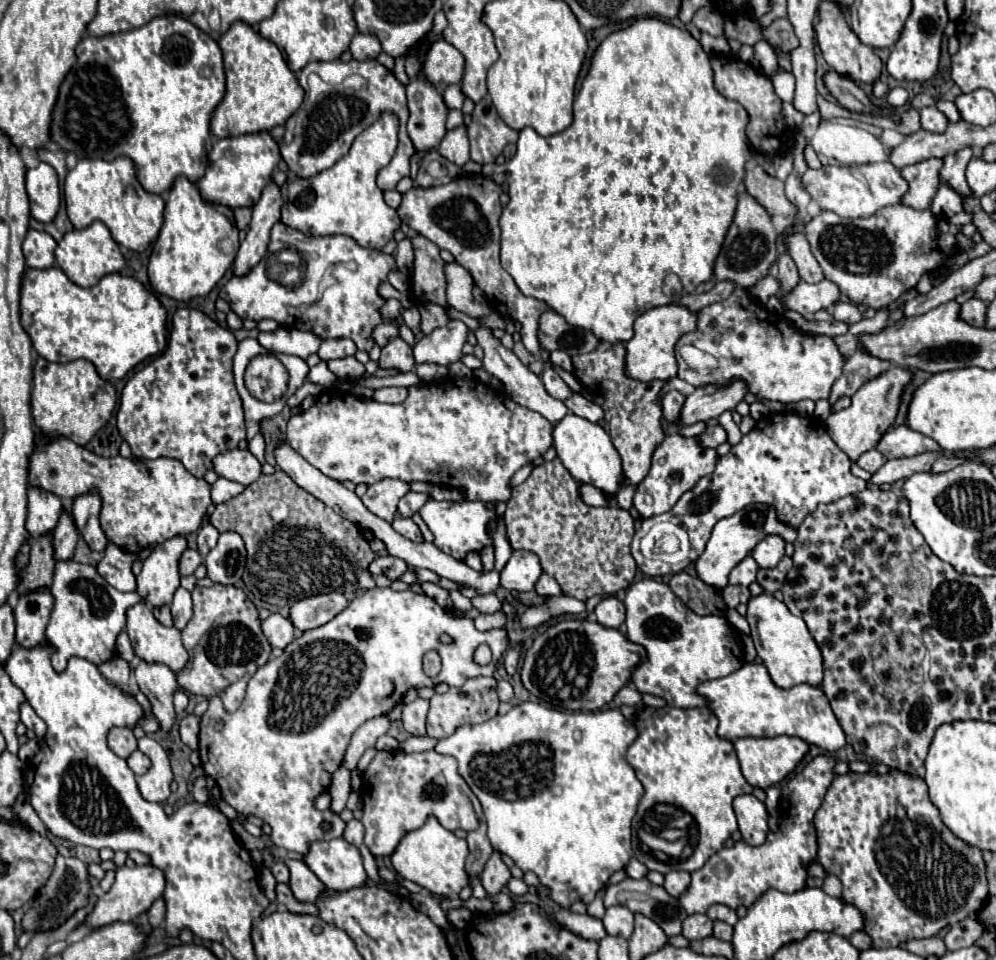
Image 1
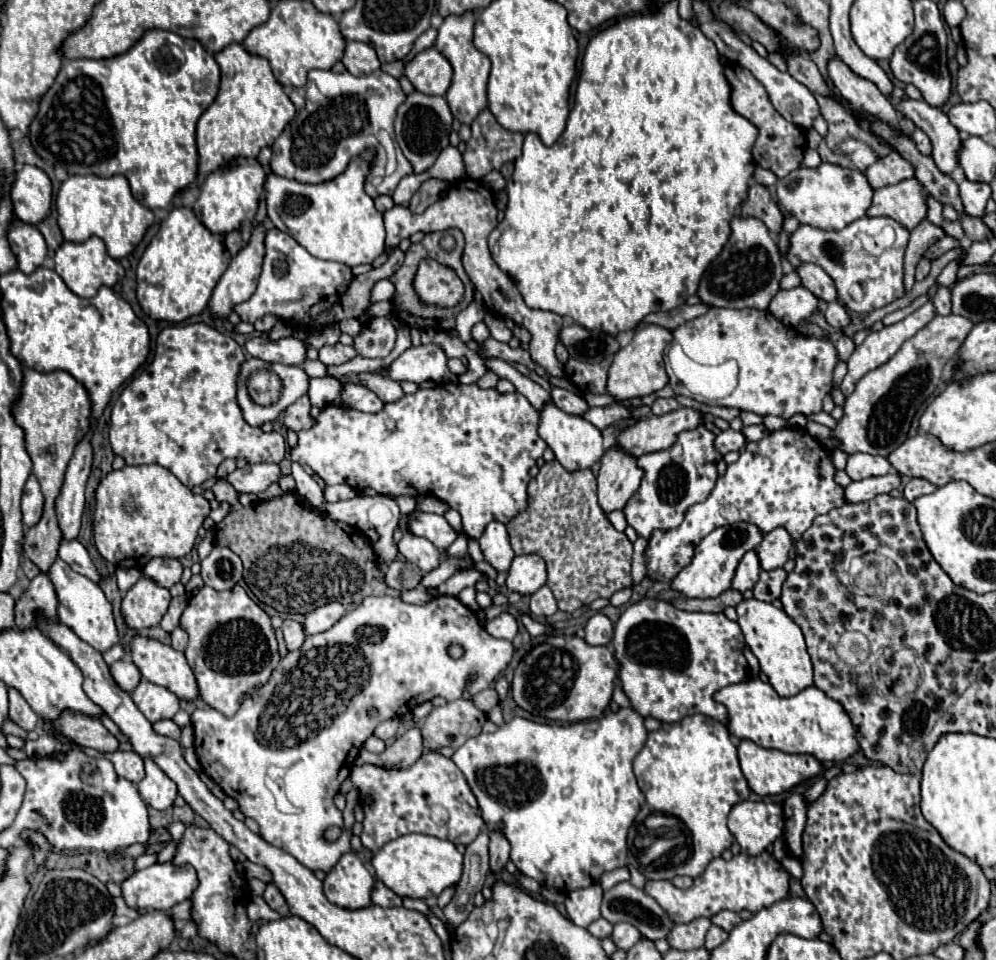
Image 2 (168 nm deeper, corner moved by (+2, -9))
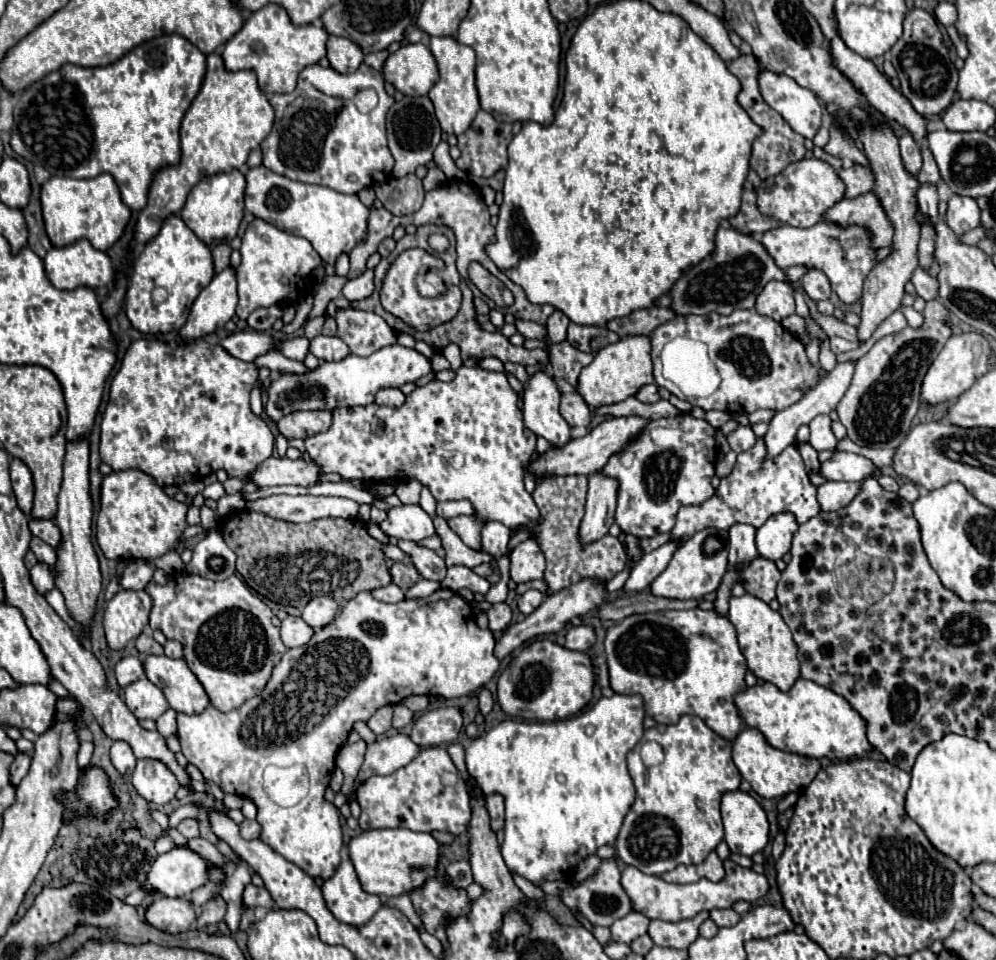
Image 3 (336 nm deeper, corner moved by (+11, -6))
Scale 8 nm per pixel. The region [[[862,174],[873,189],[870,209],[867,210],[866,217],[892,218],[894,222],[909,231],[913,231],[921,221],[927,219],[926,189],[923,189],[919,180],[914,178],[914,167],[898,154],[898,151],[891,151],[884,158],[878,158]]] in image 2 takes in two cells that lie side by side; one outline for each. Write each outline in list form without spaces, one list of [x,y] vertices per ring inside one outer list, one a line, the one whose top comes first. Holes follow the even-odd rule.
[[[891,151],[884,158],[878,158],[862,174],[869,182],[869,186],[875,191],[884,188],[884,186],[899,184],[903,180],[914,177],[915,170],[907,162],[907,159],[898,154],[898,151]]]
[[[908,178],[892,186],[873,191],[866,217],[892,218],[913,231],[927,219],[927,193],[917,178]]]

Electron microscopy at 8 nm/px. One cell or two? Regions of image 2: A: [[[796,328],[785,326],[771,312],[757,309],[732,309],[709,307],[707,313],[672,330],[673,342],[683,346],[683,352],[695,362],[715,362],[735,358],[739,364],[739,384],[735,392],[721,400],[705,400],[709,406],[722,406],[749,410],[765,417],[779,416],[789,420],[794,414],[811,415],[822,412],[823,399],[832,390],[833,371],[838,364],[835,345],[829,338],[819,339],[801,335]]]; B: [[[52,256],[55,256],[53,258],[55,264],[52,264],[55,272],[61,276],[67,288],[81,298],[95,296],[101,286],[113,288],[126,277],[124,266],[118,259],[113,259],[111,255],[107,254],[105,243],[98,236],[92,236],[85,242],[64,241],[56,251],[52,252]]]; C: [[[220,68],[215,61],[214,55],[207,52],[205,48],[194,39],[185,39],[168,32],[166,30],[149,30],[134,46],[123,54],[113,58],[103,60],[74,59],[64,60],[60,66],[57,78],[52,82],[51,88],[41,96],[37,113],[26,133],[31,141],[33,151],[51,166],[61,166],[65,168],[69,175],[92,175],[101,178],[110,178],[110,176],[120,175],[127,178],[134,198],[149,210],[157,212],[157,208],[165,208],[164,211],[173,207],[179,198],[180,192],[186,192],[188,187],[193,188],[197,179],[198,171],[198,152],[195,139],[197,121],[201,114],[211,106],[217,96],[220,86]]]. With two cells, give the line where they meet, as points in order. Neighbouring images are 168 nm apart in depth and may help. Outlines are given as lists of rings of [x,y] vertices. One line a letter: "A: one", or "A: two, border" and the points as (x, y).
A: one
B: one
C: one

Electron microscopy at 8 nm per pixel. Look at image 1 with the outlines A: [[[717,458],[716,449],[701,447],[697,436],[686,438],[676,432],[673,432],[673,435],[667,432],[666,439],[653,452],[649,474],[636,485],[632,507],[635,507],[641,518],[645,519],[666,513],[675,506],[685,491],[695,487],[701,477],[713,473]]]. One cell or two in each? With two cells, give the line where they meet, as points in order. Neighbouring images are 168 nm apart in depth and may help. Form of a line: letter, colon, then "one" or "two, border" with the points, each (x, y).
A: one

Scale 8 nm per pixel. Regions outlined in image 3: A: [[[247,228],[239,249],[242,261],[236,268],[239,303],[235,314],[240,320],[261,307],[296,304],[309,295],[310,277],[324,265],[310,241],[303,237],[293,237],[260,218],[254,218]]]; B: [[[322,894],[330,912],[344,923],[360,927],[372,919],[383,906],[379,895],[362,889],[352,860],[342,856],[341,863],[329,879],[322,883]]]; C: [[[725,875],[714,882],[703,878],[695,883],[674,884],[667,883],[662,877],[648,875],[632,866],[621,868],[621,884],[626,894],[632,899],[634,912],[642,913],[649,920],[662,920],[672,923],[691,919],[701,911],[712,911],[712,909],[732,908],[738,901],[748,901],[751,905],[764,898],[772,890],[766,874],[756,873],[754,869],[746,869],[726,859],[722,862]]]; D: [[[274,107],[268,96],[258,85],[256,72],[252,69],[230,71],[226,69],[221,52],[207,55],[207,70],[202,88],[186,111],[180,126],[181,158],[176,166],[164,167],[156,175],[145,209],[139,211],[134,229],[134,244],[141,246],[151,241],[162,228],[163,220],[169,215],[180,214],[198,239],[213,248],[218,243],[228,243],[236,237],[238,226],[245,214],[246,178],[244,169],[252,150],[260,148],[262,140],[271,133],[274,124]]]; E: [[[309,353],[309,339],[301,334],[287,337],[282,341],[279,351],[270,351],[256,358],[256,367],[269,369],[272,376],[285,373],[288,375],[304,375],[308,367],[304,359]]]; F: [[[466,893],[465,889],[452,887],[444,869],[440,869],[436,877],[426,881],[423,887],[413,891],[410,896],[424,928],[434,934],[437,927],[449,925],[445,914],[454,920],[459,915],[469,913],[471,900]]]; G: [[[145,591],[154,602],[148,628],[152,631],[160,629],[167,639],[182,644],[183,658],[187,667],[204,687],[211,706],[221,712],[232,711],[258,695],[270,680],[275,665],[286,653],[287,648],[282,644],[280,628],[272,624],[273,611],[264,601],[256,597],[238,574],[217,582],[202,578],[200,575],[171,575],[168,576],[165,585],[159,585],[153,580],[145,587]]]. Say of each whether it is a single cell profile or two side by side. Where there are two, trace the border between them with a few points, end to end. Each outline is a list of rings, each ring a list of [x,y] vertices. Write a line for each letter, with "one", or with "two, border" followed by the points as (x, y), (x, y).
A: one
B: one
C: one
D: two, border (243, 170), (234, 167), (230, 170), (202, 176), (189, 191), (181, 211), (178, 213)
E: two, border (278, 352), (291, 358), (303, 362)
F: one
G: one

